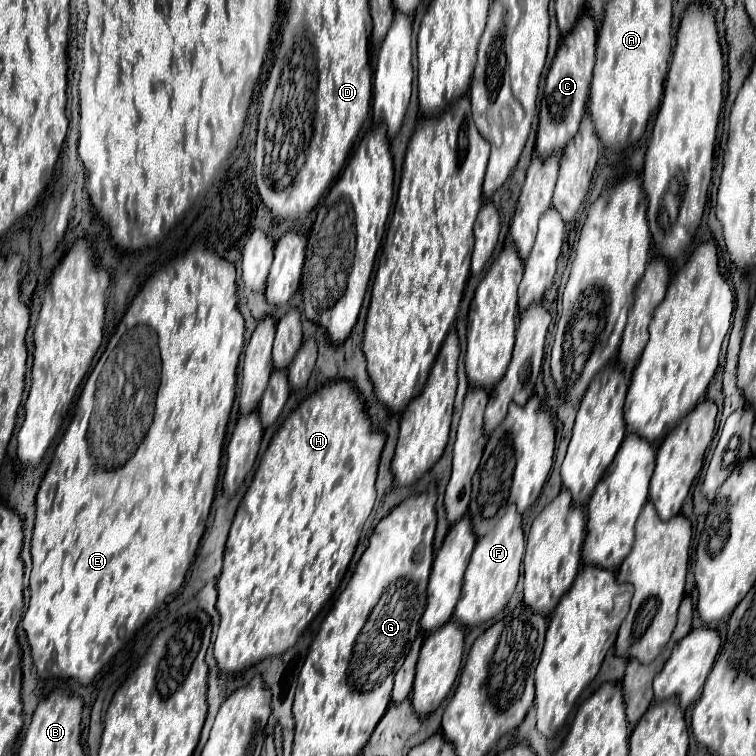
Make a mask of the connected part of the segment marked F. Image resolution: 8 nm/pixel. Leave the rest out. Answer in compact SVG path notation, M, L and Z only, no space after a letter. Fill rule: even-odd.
M509 505L505 517L497 523L497 527L485 537L481 537L475 545L471 563L465 571L461 599L453 613L453 619L459 625L477 627L485 621L491 621L495 615L499 615L505 609L519 581L523 553L525 553L525 535L521 527L521 515L515 511L515 505Z

